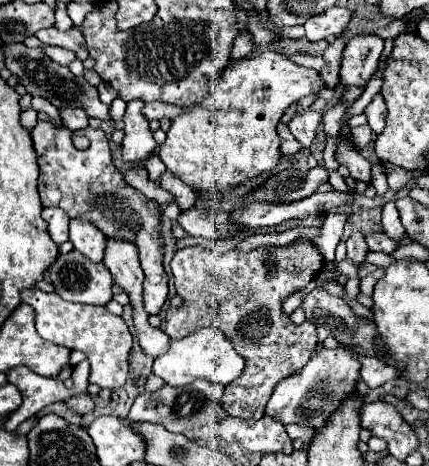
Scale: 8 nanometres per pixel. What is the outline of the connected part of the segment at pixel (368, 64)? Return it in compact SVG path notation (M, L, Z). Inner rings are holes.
M359 37L351 39L343 51L343 61L341 61L341 83L343 83L343 93L349 91L351 87L359 85L365 87L373 73L375 67L379 65L379 57L383 51L383 39L379 37Z

